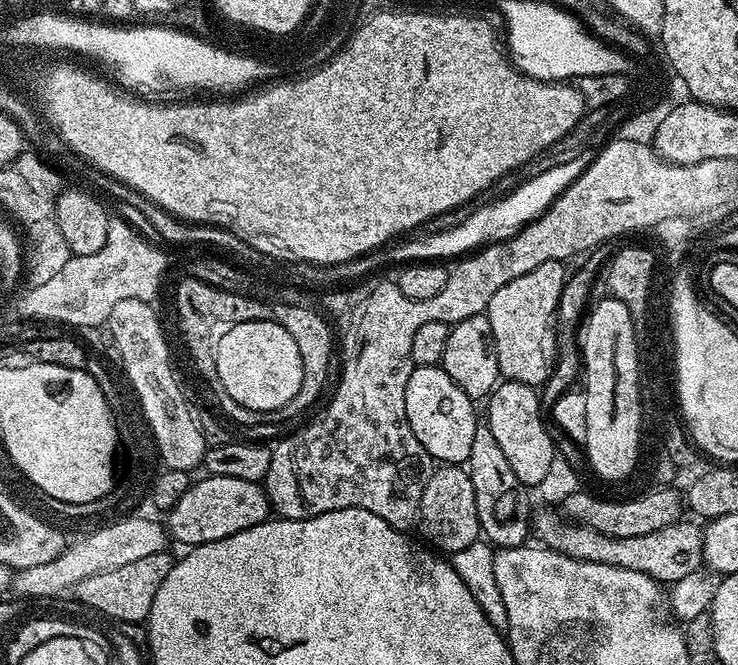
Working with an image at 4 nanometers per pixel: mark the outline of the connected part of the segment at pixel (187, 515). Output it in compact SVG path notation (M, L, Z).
M209 475L203 479L193 482L167 513L166 527L175 543L177 540L183 546L195 546L218 542L218 538L230 538L230 534L250 530L250 526L258 526L269 519L268 494L257 481Z

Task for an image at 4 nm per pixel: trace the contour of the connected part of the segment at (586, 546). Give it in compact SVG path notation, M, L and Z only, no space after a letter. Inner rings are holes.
M537 511L534 516L534 536L540 539L537 541L543 547L552 548L570 558L638 570L660 581L664 586L677 584L682 578L686 578L686 574L701 571L704 564L704 534L699 523L696 525L677 522L662 526L662 530L654 530L651 534L638 534L638 538L614 538L585 524L577 524L565 518L559 511L542 511L546 512Z

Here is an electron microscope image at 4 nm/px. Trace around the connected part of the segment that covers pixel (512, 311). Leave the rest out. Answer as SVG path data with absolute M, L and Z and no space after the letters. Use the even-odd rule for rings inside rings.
M563 260L542 262L530 274L506 282L494 298L490 298L487 316L494 329L494 346L498 346L498 366L504 380L542 386L556 363L556 311L562 286L568 280L569 269Z

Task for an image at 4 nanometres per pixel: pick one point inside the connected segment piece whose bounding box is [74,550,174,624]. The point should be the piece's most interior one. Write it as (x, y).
(127, 594)

